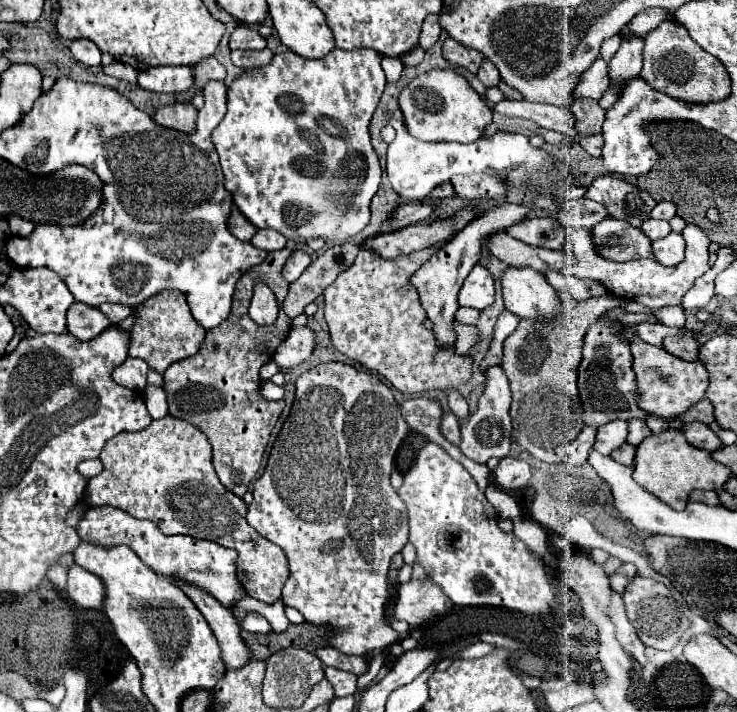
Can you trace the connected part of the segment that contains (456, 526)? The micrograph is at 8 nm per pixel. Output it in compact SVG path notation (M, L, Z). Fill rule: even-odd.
M428 441L418 451L410 471L404 473L404 483L398 489L398 495L408 509L408 539L416 547L416 561L456 605L496 605L524 615L544 615L556 607L556 595L542 561L532 555L532 551L514 533L508 535L498 527L498 513L492 503L488 503L464 465L452 459L438 443Z

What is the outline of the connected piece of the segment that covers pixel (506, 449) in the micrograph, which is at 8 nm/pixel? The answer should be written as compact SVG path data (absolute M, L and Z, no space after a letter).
M494 365L486 373L486 387L478 401L476 413L462 423L462 443L460 451L476 463L486 463L490 457L506 457L510 453L510 439L512 439L512 423L510 423L510 385L500 365Z

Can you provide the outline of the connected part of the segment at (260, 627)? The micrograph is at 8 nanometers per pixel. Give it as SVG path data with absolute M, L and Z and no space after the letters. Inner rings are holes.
M246 613L238 621L238 625L240 625L240 629L252 631L252 633L268 633L270 631L270 623L260 613Z

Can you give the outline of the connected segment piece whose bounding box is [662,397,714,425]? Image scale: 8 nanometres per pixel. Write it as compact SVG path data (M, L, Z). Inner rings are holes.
M704 397L702 401L698 401L696 407L690 407L688 411L680 413L680 415L672 415L670 419L662 419L666 423L674 423L674 421L682 421L684 425L686 423L692 423L692 421L702 421L706 425L714 423L714 411L712 411L712 403Z

